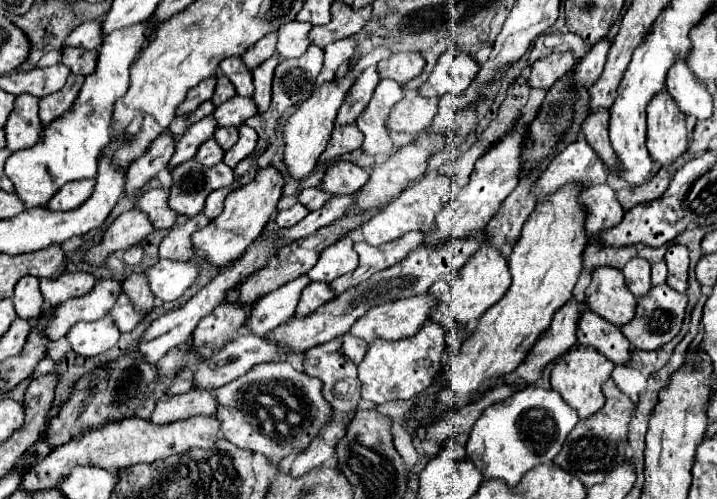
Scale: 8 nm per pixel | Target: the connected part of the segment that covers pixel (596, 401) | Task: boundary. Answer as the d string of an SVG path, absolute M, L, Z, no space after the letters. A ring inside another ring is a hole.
M577 344L567 354L563 354L559 358L559 362L553 366L551 388L555 388L579 412L579 418L587 418L587 416L595 414L599 408L603 408L605 396L601 392L601 384L611 378L613 368L615 368L615 364L611 360L607 360L601 352L597 352L591 346Z

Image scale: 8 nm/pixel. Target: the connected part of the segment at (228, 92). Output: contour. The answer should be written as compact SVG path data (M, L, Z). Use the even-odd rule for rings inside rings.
M219 76L219 84L215 86L215 92L213 92L213 98L211 98L211 102L215 104L215 106L219 106L219 104L223 104L225 100L229 100L231 96L235 96L235 86L229 82L229 78L227 76Z

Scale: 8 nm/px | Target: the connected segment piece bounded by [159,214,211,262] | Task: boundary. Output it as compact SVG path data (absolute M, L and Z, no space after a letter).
M197 214L189 218L185 224L175 224L159 244L159 258L177 260L177 262L189 260L195 254L191 248L191 234L205 228L209 222L211 222L209 218L205 218L203 214Z

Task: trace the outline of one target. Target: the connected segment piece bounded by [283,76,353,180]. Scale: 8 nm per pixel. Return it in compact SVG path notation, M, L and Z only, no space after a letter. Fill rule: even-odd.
M345 76L341 80L333 80L329 84L315 88L315 92L303 104L297 106L295 114L289 116L283 128L283 164L291 174L291 178L301 180L307 174L311 174L313 168L317 166L317 160L331 138L331 128L335 126L339 104L343 102L343 96L347 94L347 88L351 88L351 84L353 84L353 78Z

